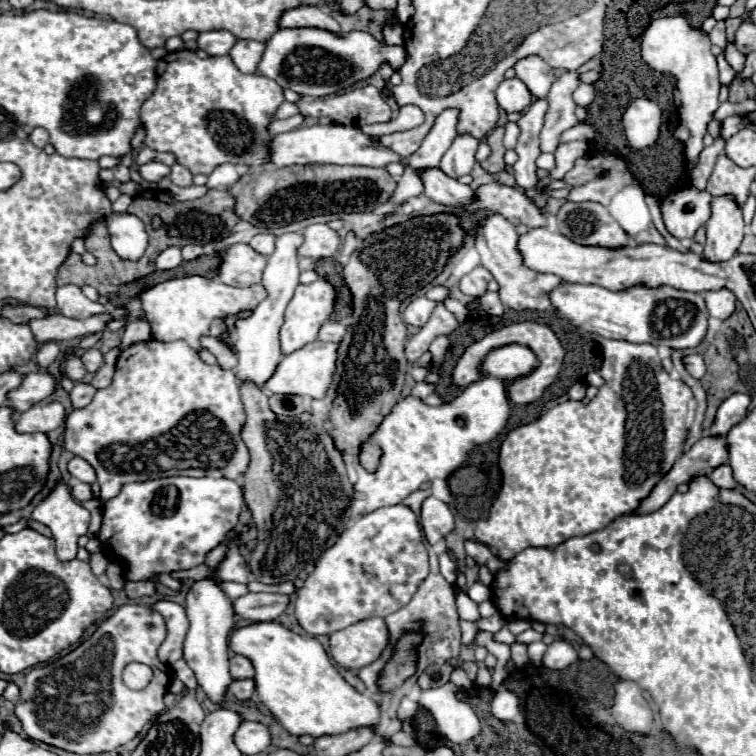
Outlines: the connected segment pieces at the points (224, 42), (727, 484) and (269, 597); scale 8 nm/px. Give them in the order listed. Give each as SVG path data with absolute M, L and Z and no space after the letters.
M212 30L212 32L198 34L196 42L198 42L198 48L204 50L208 56L220 56L220 54L228 54L236 38L226 30Z
M728 464L718 466L716 470L712 470L710 480L718 486L718 488L736 488L736 482L732 478L732 468Z
M248 592L246 596L236 598L232 604L234 604L234 612L244 620L250 620L250 622L276 620L286 610L288 596Z

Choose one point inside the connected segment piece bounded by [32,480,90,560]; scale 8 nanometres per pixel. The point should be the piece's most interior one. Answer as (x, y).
(67, 520)

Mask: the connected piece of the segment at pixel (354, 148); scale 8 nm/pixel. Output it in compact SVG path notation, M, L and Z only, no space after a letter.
M328 124L298 128L286 134L278 134L270 142L270 166L292 166L292 164L358 164L358 166L386 166L388 162L406 162L392 150L384 150L378 142L372 142L366 134L360 134L356 126Z

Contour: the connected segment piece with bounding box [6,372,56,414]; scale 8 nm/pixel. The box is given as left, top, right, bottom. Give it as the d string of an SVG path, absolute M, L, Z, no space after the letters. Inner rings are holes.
M48 372L28 374L18 388L14 388L14 390L8 392L6 404L16 414L24 412L24 410L32 408L36 402L48 398L54 392L54 386L56 386L56 380Z

